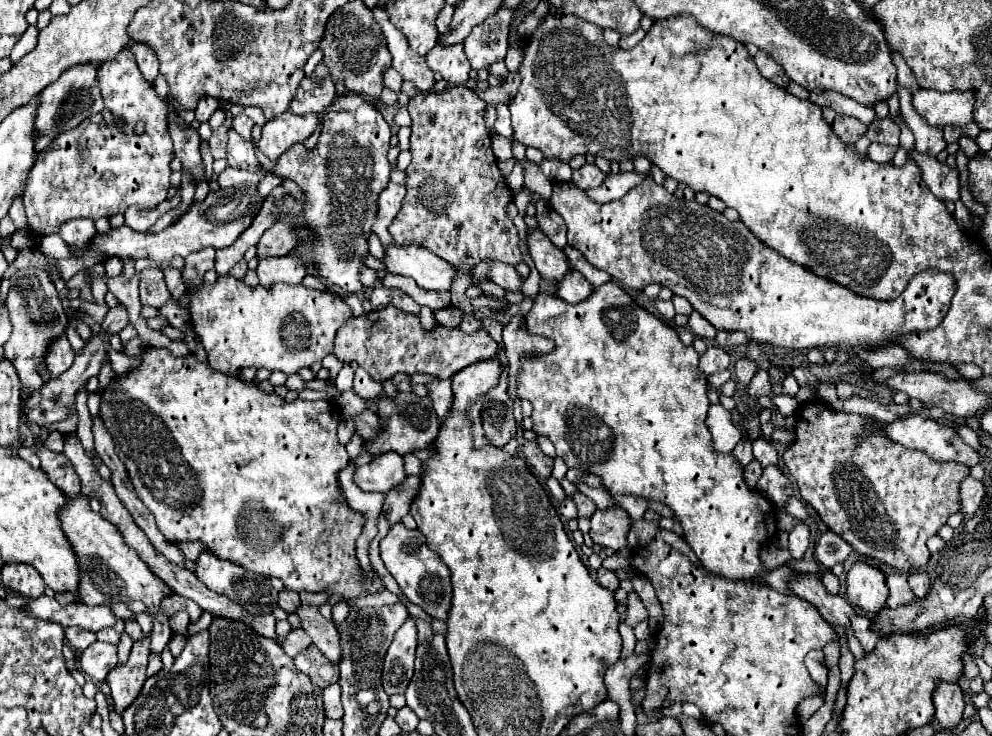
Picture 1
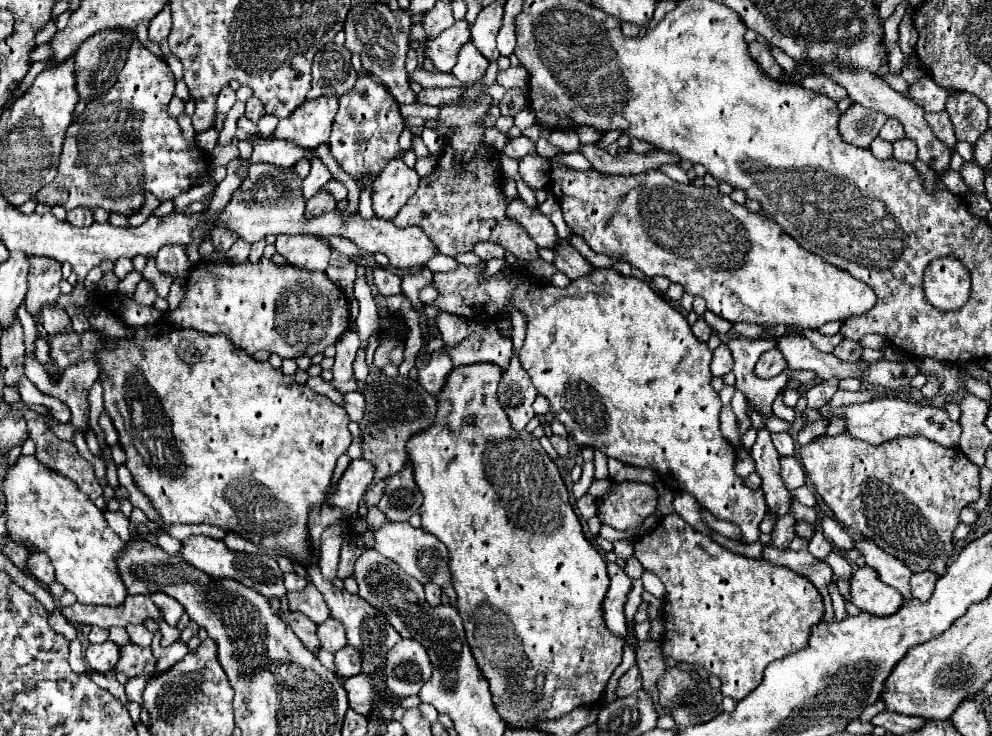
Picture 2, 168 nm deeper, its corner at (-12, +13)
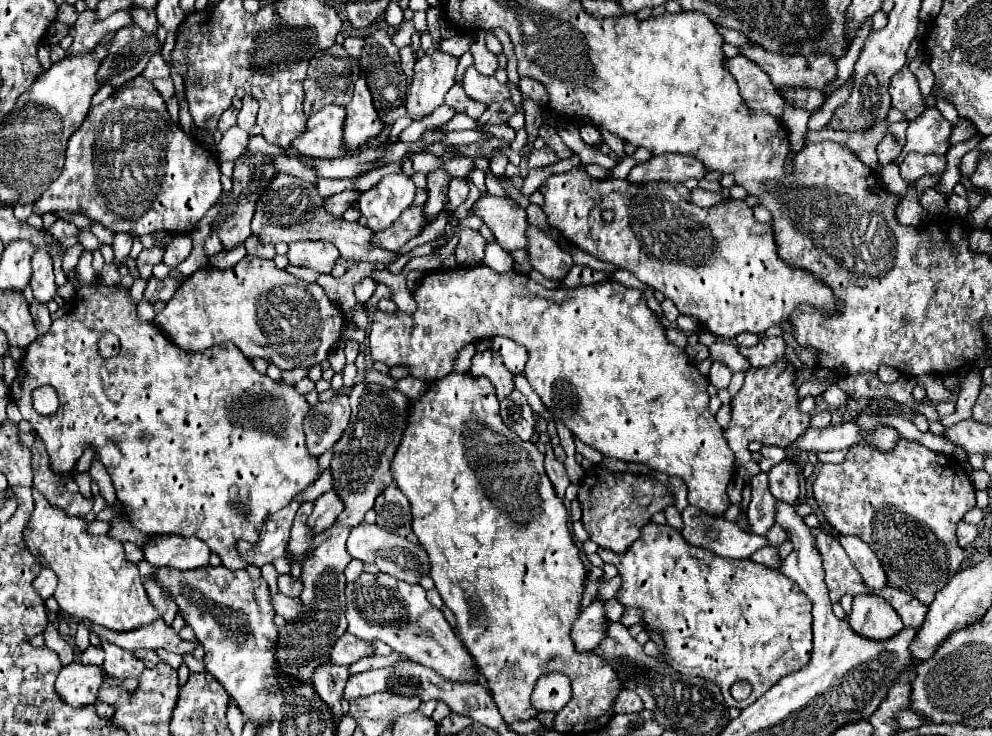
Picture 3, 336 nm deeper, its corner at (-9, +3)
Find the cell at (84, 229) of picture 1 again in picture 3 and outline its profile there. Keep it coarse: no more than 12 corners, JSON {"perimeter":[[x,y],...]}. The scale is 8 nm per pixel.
{"perimeter":[[57,220],[47,232],[69,248],[77,242],[79,228],[67,220]]}

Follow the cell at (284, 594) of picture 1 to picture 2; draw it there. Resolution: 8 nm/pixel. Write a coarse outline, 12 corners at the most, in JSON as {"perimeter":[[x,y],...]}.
{"perimeter":[[296,572],[284,574],[288,592],[303,590],[308,583]]}

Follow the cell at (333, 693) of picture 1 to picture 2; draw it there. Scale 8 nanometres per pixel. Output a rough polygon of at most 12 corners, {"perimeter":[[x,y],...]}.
{"perimeter":[[364,674],[344,680],[350,708],[368,714],[374,690]]}

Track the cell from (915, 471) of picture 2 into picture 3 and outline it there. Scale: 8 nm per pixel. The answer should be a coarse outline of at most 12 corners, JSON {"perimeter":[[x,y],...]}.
{"perimeter":[[899,438],[821,466],[839,534],[929,606],[975,508],[957,458]]}

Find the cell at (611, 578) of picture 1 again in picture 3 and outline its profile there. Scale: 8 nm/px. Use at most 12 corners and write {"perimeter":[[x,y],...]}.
{"perimeter":[[603,602],[585,608],[571,626],[577,652],[605,636]]}

